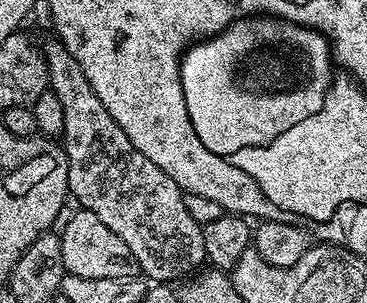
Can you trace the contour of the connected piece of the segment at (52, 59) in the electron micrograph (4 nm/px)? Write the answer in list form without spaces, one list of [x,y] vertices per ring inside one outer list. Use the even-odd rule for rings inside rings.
[[[60,39],[44,42],[43,52],[47,71],[49,72],[48,92],[59,98],[63,107],[63,148],[67,155],[69,168],[69,192],[81,204],[82,209],[91,211],[91,215],[99,215],[99,220],[131,250],[135,255],[137,268],[150,282],[177,283],[188,278],[194,271],[200,270],[206,264],[205,248],[203,247],[203,226],[195,223],[187,212],[185,193],[143,151],[136,149],[127,135],[123,135],[123,127],[111,119],[107,107],[99,103],[99,95],[91,91],[91,83],[87,83],[87,75],[83,75],[83,67],[67,51],[67,47]]]

